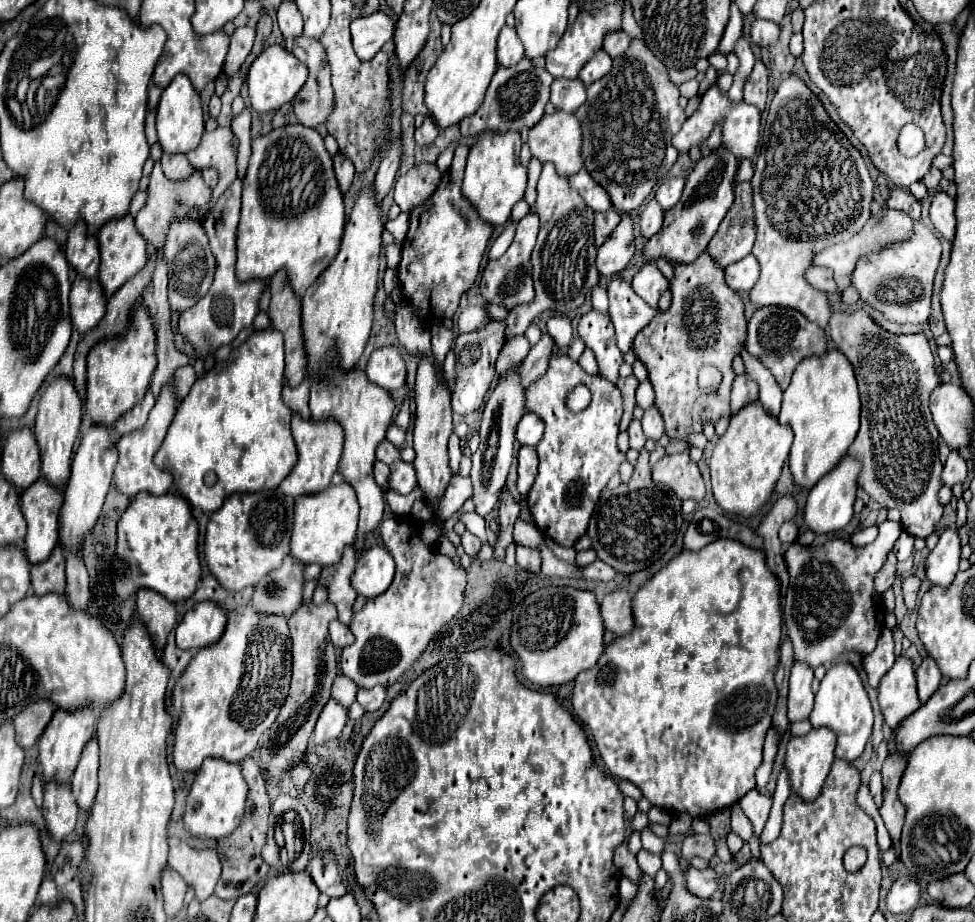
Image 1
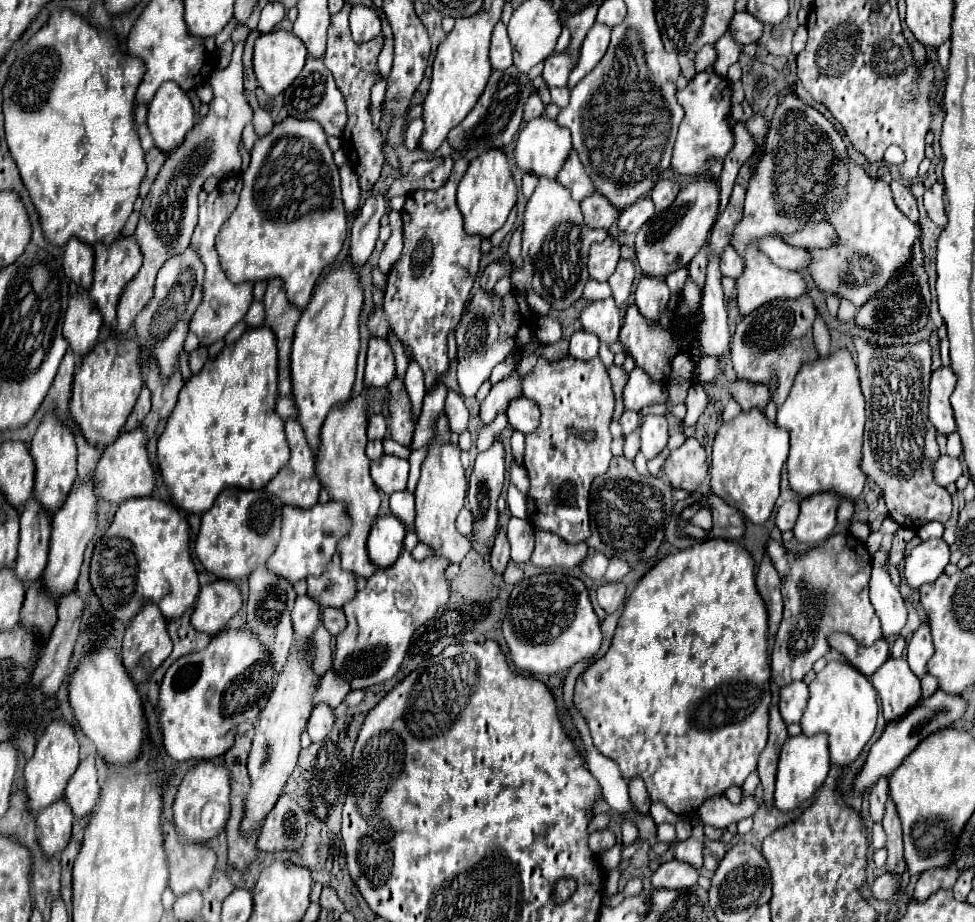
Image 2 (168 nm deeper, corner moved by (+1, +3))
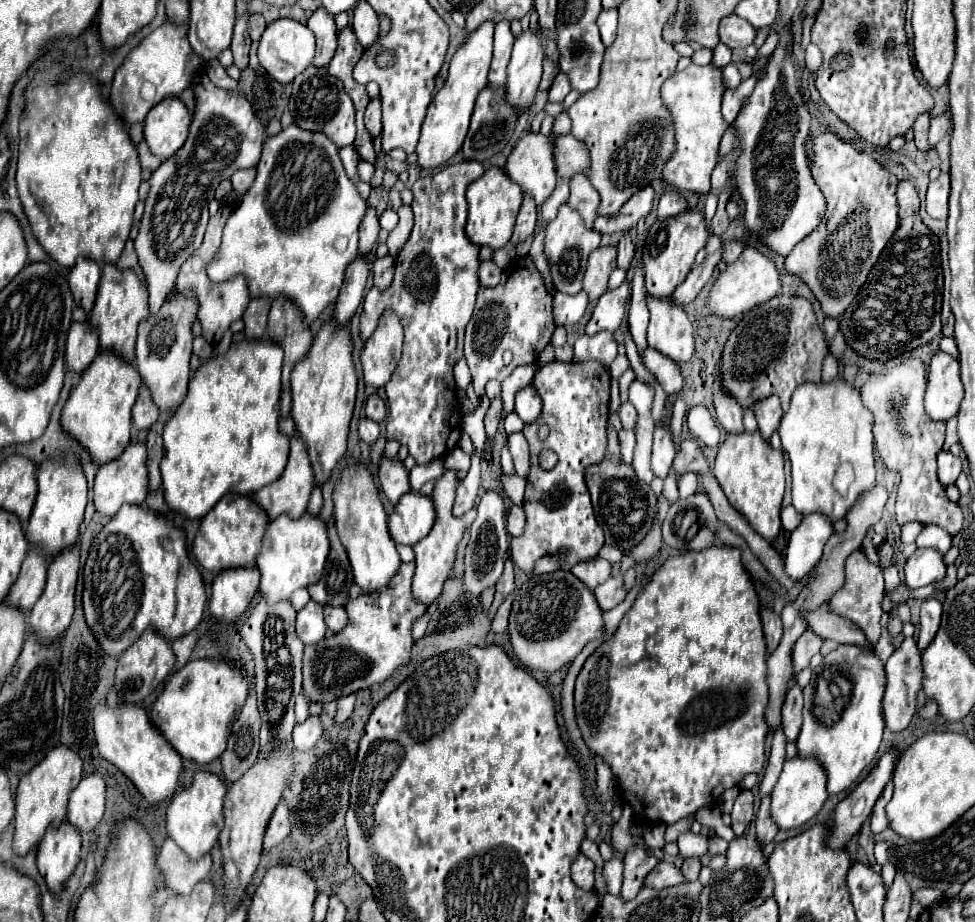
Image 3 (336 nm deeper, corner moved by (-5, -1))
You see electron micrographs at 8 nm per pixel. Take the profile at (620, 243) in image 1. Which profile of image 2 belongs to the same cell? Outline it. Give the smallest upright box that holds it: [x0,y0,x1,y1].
[588,235,620,281]

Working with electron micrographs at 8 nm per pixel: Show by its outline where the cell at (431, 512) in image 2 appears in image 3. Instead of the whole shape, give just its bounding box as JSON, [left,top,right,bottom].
[412,471,477,605]

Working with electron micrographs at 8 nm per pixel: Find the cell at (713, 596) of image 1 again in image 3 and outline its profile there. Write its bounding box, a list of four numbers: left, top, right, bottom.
[576,545,768,825]

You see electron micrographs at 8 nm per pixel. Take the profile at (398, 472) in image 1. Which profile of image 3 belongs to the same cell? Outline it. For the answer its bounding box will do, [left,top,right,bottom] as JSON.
[378,455,410,505]

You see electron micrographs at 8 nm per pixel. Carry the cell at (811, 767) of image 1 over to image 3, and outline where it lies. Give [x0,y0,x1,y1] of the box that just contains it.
[772,757,828,829]

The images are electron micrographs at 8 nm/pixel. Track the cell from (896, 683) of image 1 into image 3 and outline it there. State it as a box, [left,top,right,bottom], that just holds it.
[884,637,924,731]

